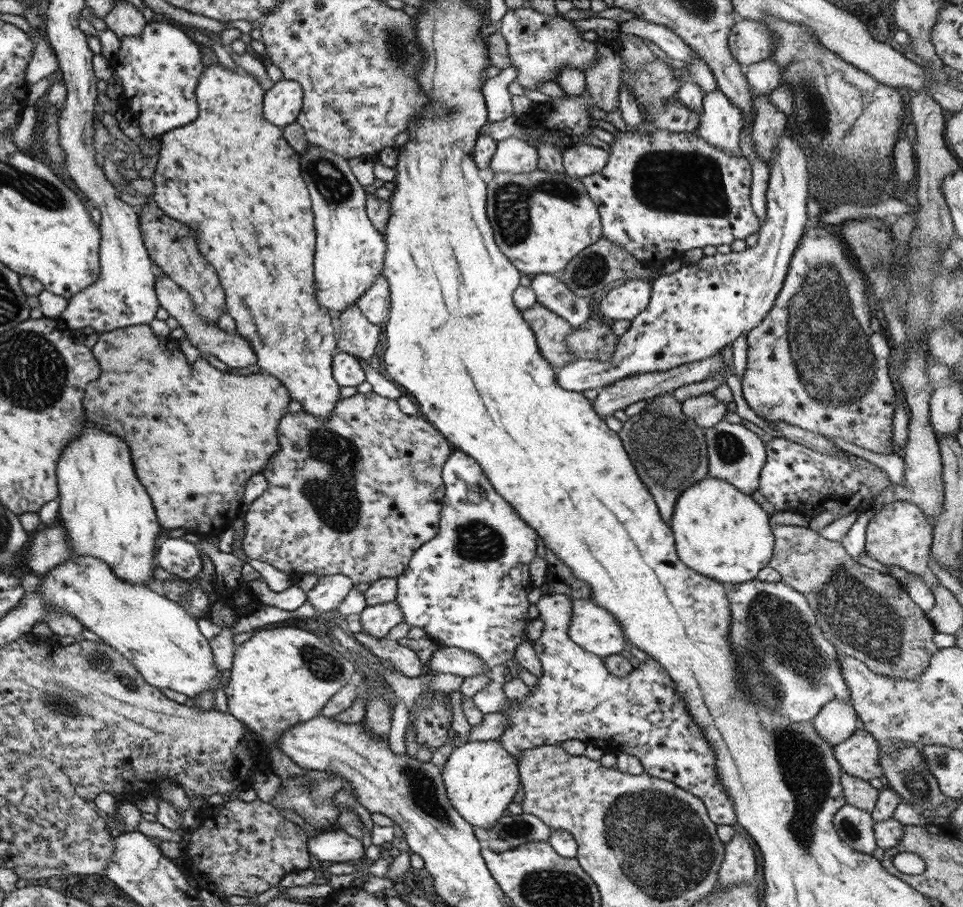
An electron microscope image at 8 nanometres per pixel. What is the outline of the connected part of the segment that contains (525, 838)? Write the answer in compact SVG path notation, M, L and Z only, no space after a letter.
M521 813L499 817L490 829L472 827L472 831L482 845L492 836L493 840L500 838L513 848L526 842L548 842L551 829L536 816Z

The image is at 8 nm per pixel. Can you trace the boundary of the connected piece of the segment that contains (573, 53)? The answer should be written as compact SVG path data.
M529 8L507 9L498 23L498 31L503 35L511 66L517 70L516 80L520 87L535 90L538 82L553 82L553 74L562 66L571 66L585 70L594 65L598 59L596 53L597 39L587 42L581 38L581 31L572 25L573 20L566 20L561 15L555 18L543 16Z

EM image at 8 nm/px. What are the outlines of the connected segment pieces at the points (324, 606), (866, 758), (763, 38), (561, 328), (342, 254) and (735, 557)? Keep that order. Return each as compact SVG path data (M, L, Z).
M341 574L318 577L317 584L305 593L305 602L313 606L317 614L333 611L353 588L347 576Z
M859 727L832 749L845 774L864 781L882 777L878 763L879 748L876 740L864 729Z
M743 19L734 23L726 38L731 56L742 66L770 58L774 40L767 25Z
M537 302L520 313L533 331L540 355L553 368L562 368L575 359L566 347L565 337L573 329L566 320Z
M309 145L298 156L301 178L305 183L310 196L311 214L315 230L313 253L313 276L316 288L315 296L318 305L332 319L332 322L345 307L355 305L358 296L361 296L379 275L382 275L383 257L386 244L379 232L371 226L371 221L365 212L366 192L355 180L348 166L348 160L335 156L333 152Z
M705 476L679 494L674 502L669 525L678 559L693 572L728 587L753 580L763 567L768 566L774 543L768 518L758 502L737 490L730 482Z

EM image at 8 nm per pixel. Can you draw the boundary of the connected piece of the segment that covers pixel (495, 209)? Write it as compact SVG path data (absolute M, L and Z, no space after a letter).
M538 169L515 175L495 173L491 181L486 184L486 198L486 217L492 229L494 242L522 274L557 275L579 251L602 238L596 206L578 179L551 175Z

